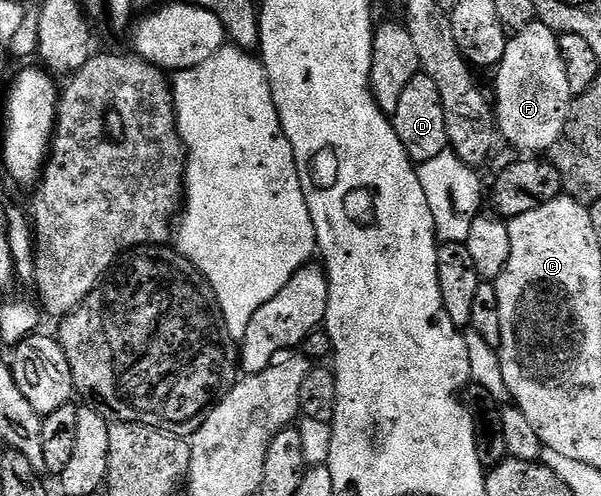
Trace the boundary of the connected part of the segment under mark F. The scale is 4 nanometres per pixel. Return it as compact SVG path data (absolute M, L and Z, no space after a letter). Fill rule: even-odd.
M541 21L530 22L521 32L512 35L505 50L505 56L496 67L495 98L493 94L493 113L496 129L503 137L523 154L541 154L550 151L560 139L567 123L568 110L573 97L565 75L563 61L560 58L558 35Z

